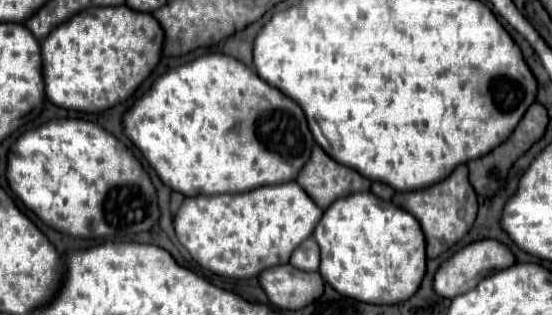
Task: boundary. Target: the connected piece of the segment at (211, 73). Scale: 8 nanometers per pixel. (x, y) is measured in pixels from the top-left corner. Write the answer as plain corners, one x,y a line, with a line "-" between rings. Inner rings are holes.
205,54
165,72
155,80
151,90
129,108
123,126
125,134
147,156
159,178
185,196
237,194
269,184
291,182
303,164
307,164
315,144
299,104
269,86
243,62
225,54

